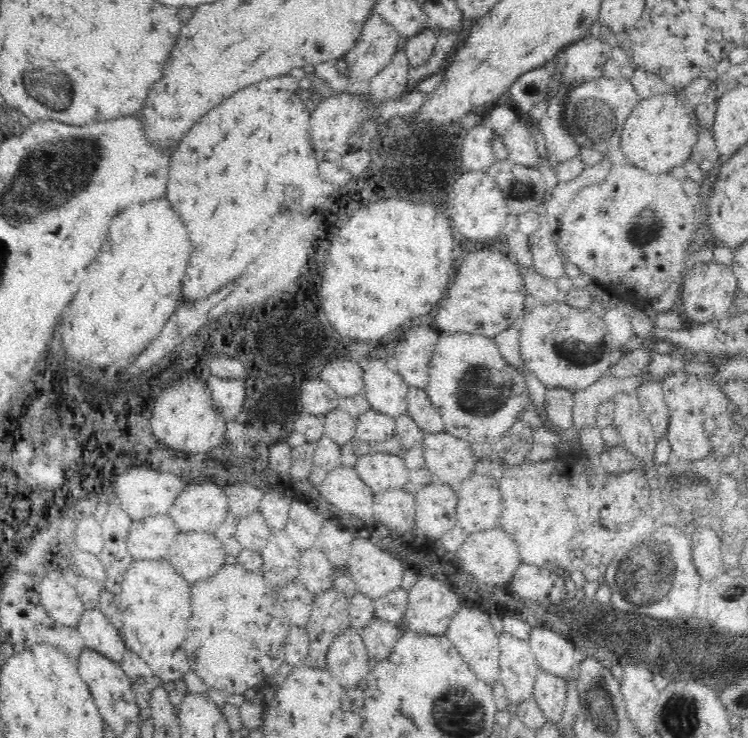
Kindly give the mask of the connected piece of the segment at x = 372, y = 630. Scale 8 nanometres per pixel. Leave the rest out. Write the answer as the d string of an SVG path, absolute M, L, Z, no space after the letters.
M376 617L360 633L365 647L368 648L369 658L376 658L376 660L386 658L384 654L390 655L396 638L400 636L398 624L389 623Z

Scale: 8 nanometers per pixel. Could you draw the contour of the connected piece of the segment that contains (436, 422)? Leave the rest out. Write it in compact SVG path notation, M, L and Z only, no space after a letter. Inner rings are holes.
M412 388L409 396L407 413L418 425L424 434L432 435L441 433L444 423L438 410L433 406L424 389ZM412 394L412 396L410 396Z

